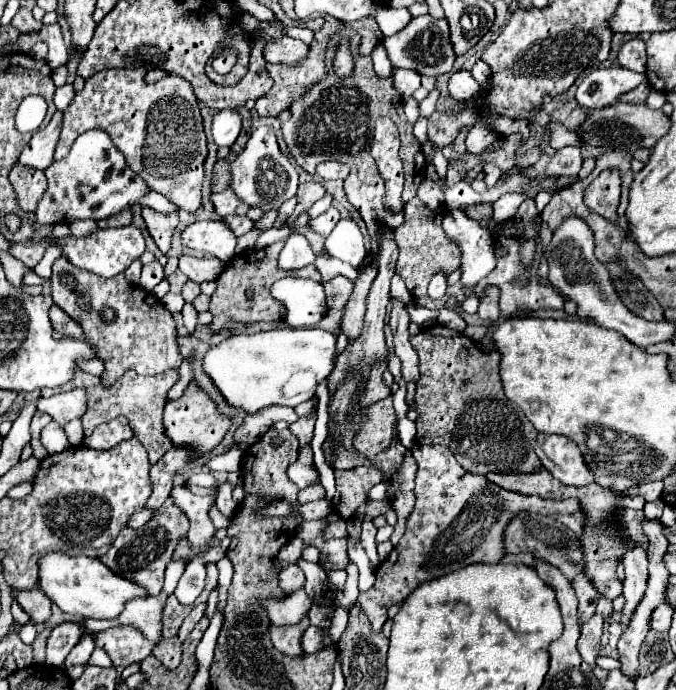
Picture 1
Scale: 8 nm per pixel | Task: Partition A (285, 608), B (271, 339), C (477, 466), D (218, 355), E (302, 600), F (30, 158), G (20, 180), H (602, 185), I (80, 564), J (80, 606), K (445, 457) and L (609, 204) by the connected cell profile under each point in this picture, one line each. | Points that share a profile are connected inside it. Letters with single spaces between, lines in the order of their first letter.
A E
B D
C
F
G
H L
I J
K

